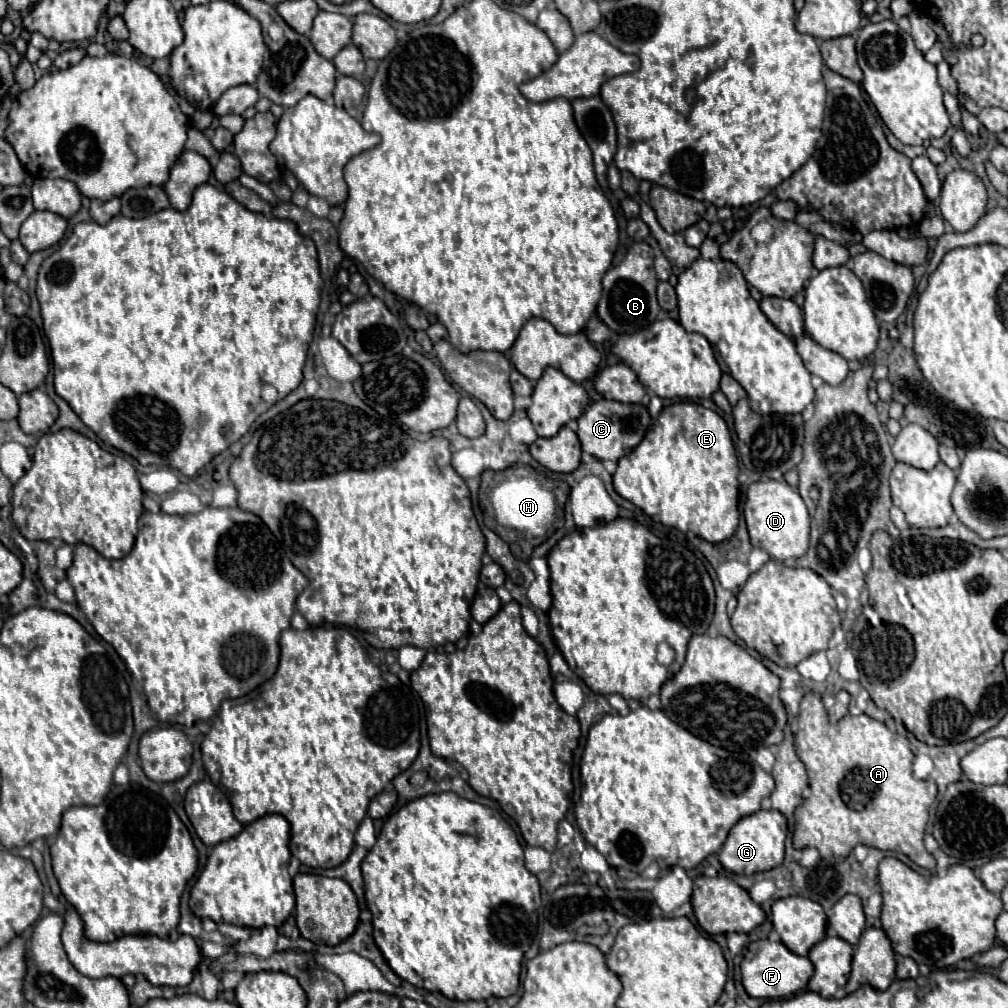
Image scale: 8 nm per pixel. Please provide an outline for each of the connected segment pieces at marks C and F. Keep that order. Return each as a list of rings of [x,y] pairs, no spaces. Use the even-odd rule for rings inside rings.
[[[600,399],[592,403],[582,417],[578,419],[578,439],[582,443],[582,449],[600,461],[610,459],[618,461],[620,457],[632,453],[636,445],[644,439],[646,431],[652,427],[654,419],[650,417],[648,409],[640,403],[620,403],[620,401],[610,401],[610,399]]]
[[[760,939],[750,943],[744,961],[740,965],[742,969],[742,985],[750,997],[762,997],[762,999],[782,999],[790,997],[802,989],[806,989],[808,979],[814,973],[814,965],[808,957],[792,953],[784,943],[772,943],[768,939]]]

